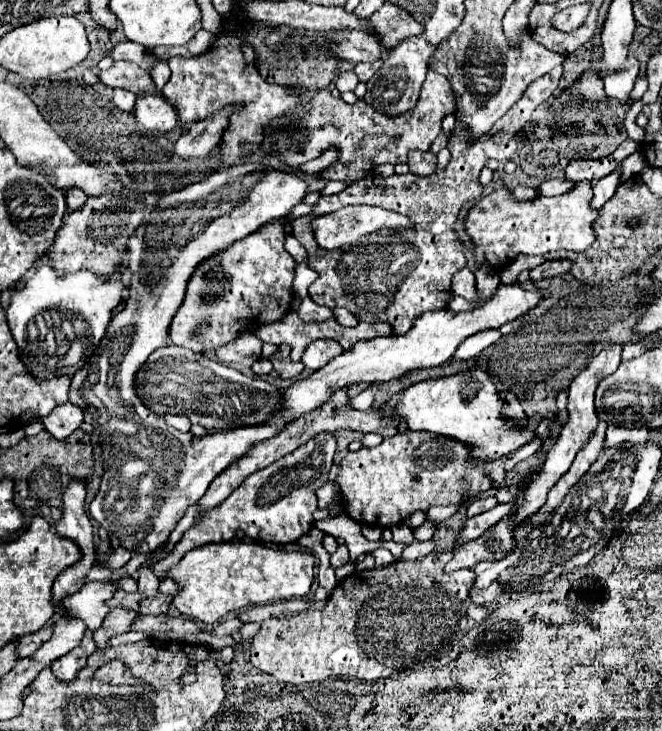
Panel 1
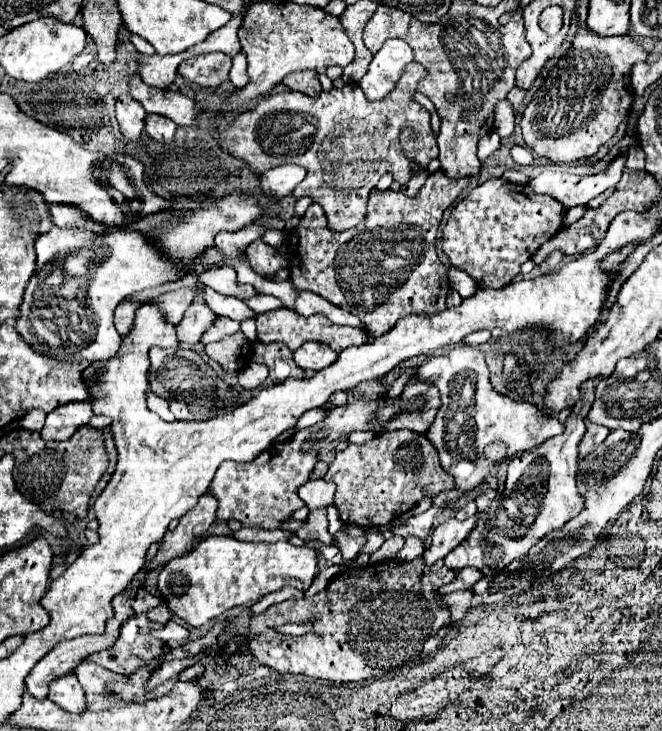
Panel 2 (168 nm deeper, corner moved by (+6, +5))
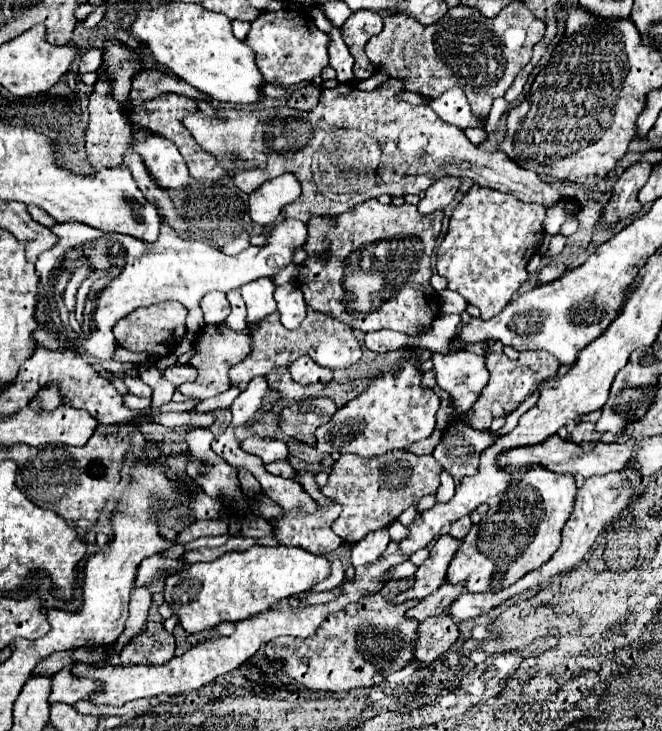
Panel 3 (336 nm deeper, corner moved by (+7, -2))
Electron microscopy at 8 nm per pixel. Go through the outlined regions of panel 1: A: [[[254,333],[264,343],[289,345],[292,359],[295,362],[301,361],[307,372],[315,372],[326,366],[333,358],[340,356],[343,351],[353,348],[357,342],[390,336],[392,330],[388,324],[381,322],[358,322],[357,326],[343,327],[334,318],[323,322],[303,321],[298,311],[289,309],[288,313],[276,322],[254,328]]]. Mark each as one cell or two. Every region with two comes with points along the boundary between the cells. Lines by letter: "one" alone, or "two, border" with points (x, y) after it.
A: two, border (344, 350), (333, 339), (314, 339), (306, 346), (300, 357), (301, 360)

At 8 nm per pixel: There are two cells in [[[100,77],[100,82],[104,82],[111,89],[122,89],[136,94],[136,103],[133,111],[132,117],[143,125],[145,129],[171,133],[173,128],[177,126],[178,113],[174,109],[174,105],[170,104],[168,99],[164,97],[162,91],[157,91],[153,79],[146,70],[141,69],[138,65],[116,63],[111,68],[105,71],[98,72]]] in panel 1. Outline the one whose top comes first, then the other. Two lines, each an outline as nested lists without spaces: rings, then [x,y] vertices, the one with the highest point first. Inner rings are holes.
[[[116,63],[105,71],[98,72],[100,82],[104,82],[111,89],[122,89],[132,94],[153,94],[164,97],[162,91],[157,91],[153,79],[146,70],[138,65]]]
[[[153,94],[136,95],[132,117],[145,129],[163,133],[171,133],[178,122],[174,105],[166,97]]]

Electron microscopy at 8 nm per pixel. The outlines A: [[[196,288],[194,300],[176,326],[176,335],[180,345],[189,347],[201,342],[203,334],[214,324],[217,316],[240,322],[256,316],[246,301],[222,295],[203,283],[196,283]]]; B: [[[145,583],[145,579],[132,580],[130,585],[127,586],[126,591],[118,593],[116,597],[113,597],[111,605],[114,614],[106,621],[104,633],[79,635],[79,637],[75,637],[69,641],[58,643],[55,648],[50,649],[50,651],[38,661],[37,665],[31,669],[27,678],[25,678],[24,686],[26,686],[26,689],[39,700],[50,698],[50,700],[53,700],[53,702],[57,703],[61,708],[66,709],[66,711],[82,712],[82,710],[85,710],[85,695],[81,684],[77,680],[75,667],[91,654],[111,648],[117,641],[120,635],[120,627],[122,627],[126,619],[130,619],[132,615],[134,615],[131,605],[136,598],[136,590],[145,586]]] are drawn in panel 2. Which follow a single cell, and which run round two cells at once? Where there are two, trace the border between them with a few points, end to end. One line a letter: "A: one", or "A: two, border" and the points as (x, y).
A: two, border (206, 287), (203, 289), (203, 298), (217, 315)
B: two, border (74, 671), (64, 672), (56, 676), (47, 685), (48, 697)

